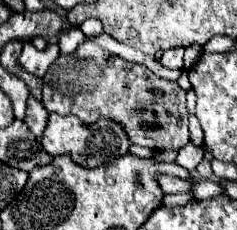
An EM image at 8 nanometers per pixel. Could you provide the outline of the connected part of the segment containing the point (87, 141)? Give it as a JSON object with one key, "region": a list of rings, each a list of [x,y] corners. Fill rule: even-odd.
{"region":[[[51,113],[47,127],[43,131],[43,137],[41,137],[41,145],[53,157],[69,155],[81,167],[99,167],[103,163],[111,163],[117,157],[125,155],[129,151],[131,143],[127,139],[125,131],[121,127],[117,127],[115,121],[99,119],[93,125],[85,125],[75,115],[63,115],[61,117],[59,113]]]}

